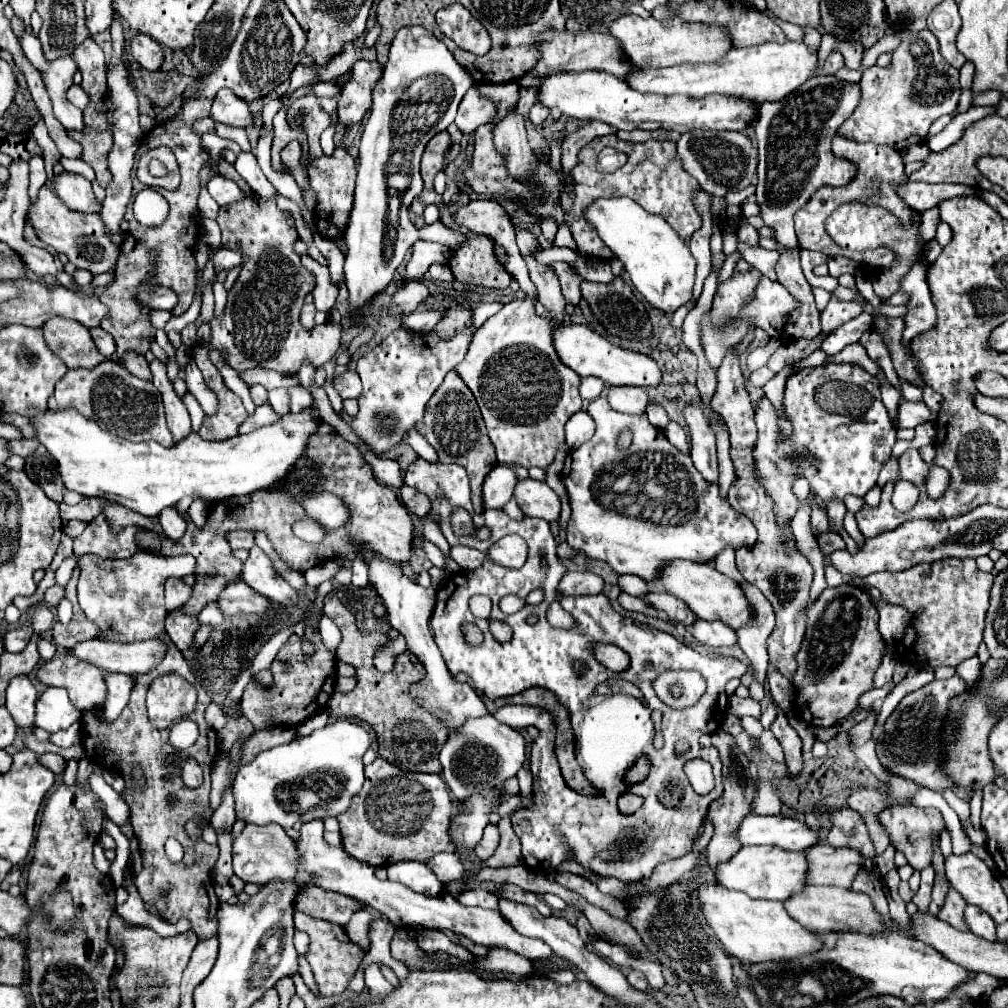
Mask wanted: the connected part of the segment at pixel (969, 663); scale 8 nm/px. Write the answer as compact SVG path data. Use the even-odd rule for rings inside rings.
M971 657L957 665L957 675L967 683L967 687L973 689L981 679L981 669L983 669L983 663L977 657Z

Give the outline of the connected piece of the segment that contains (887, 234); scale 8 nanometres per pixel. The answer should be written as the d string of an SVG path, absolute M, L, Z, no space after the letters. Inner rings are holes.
M859 201L839 205L833 211L833 215L829 215L827 221L825 221L827 233L833 237L833 241L839 247L845 247L845 249L873 249L873 247L885 245L895 253L893 265L889 269L885 269L883 273L879 273L873 281L873 291L881 299L881 303L887 301L893 293L899 291L901 279L907 275L913 261L917 261L917 255L921 255L925 251L925 247L921 247L919 227L921 227L921 211L913 211L911 227L905 227L887 209L877 205L865 205L865 203L859 203Z

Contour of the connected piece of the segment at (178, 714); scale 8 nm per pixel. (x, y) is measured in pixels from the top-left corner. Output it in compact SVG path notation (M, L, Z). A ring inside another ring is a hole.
M177 673L157 677L147 691L147 709L153 727L165 729L173 721L191 715L197 705L197 691Z

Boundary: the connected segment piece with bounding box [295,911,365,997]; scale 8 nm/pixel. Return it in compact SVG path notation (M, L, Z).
M297 911L295 913L295 927L305 931L311 937L311 945L309 945L309 951L305 953L305 959L309 961L309 965L313 969L313 975L315 975L315 981L317 981L317 987L319 987L321 995L323 997L341 995L347 989L353 975L357 973L357 969L359 969L359 965L365 957L365 951L361 947L357 947L347 937L347 933L341 925L335 925L331 921L315 919L315 917L309 917L307 913Z

